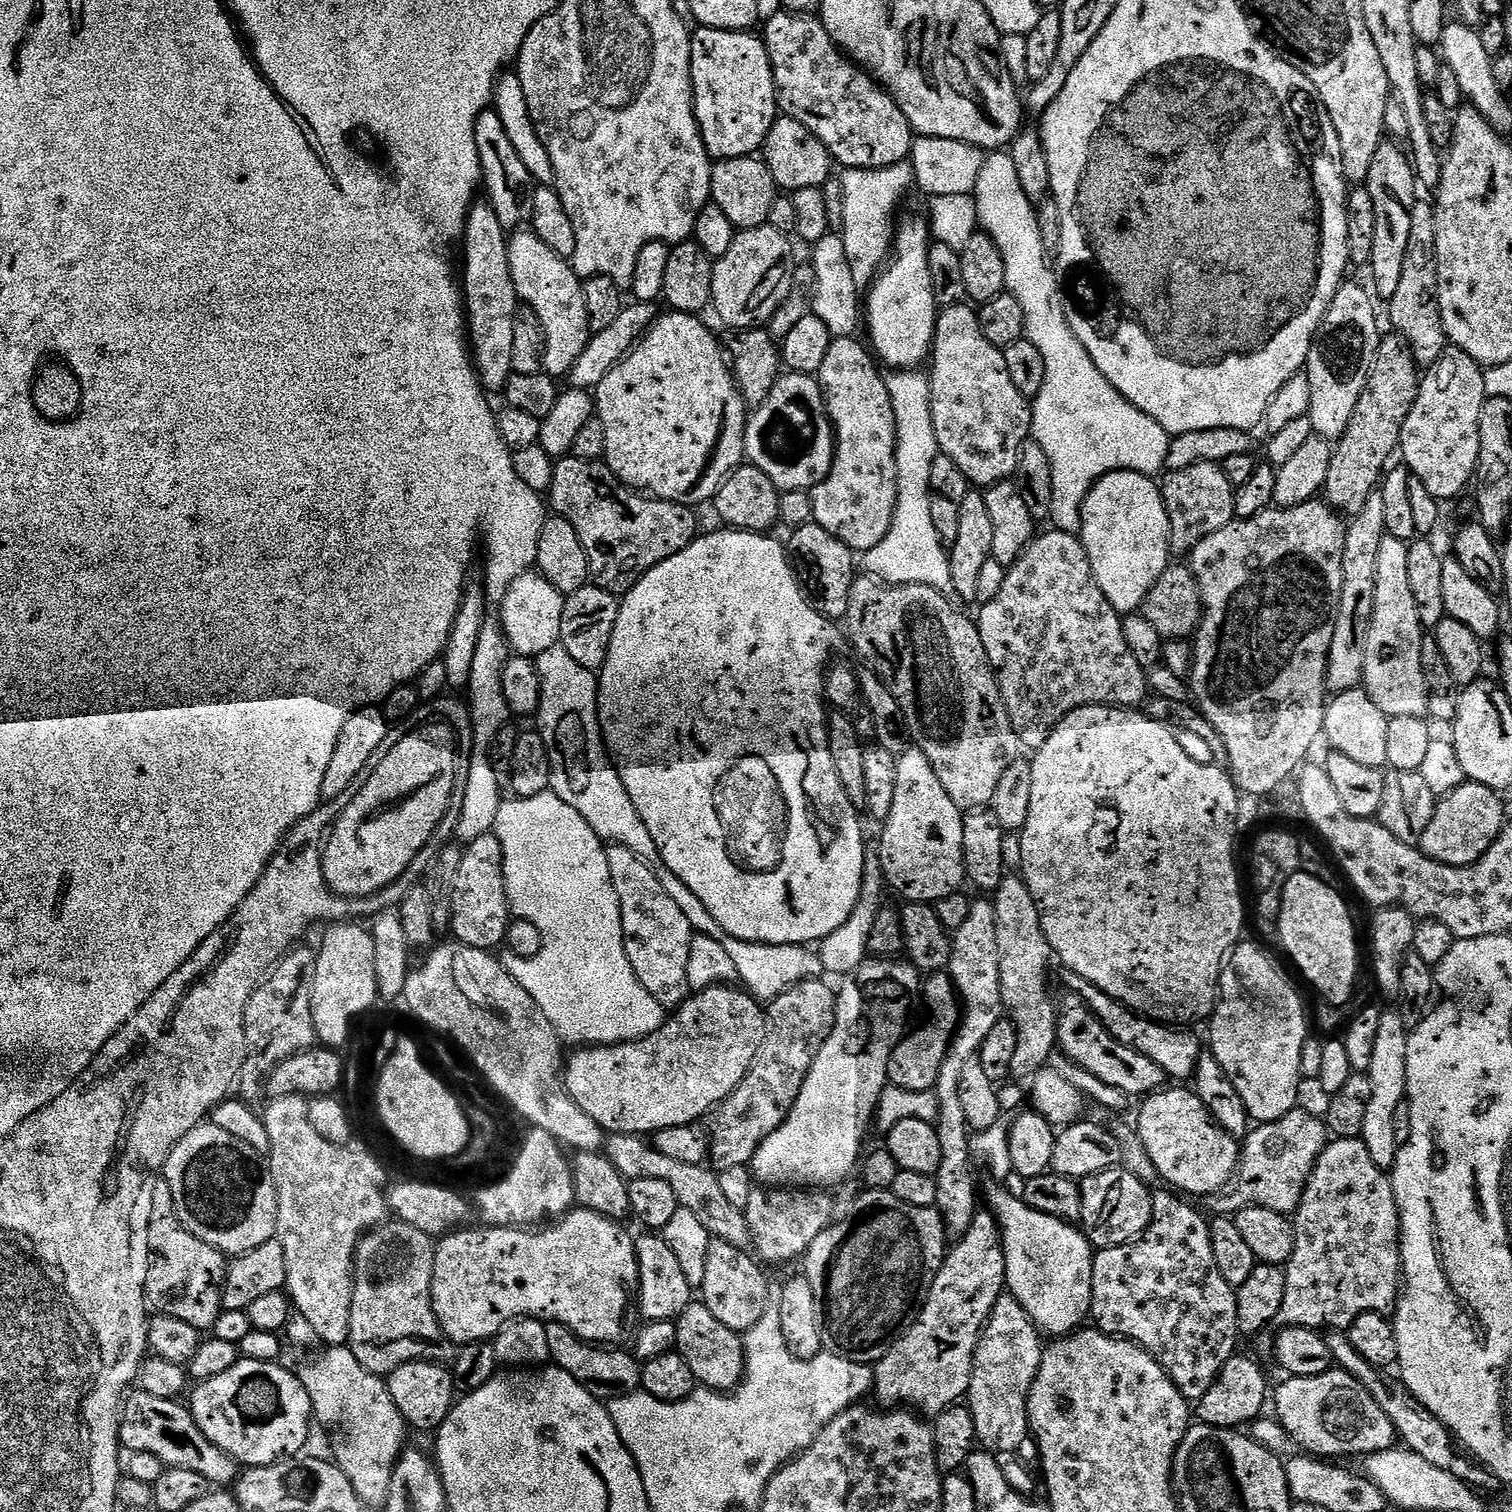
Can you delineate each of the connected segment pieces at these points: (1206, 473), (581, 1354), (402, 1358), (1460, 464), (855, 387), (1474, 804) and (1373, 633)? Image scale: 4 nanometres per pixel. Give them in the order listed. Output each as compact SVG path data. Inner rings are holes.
M1220 464L1186 466L1186 470L1168 472L1164 478L1162 491L1166 514L1172 527L1170 548L1173 553L1191 553L1192 548L1202 542L1202 538L1210 538L1210 534L1222 530L1222 526L1234 519L1237 489L1232 487Z
M549 1323L546 1342L550 1342L551 1363L570 1374L597 1398L612 1398L640 1388L641 1361L631 1351L623 1352L620 1346L597 1346L580 1339L564 1324Z
M397 1218L360 1237L354 1261L347 1347L366 1370L387 1374L415 1360L445 1359L450 1344L432 1309L435 1257L433 1237Z
M1455 346L1445 348L1438 362L1423 373L1418 398L1410 414L1406 414L1400 435L1399 455L1404 455L1403 463L1409 473L1418 482L1422 482L1422 486L1426 486L1426 490L1430 490L1430 494L1434 494L1438 501L1447 502L1462 495L1464 487L1473 483L1476 465L1480 463L1478 418L1482 418L1482 406L1487 397L1484 374L1485 369L1474 358L1470 358L1470 354Z
M851 336L833 339L818 373L824 405L832 419L836 454L830 474L811 491L811 496L813 521L838 537L852 551L863 554L886 536L893 522L897 504L896 418L885 373L880 373L881 365L877 357L857 340Z
M1468 780L1439 797L1434 818L1430 818L1430 826L1426 826L1420 839L1420 851L1434 858L1434 862L1455 868L1478 862L1478 858L1482 858L1482 854L1490 850L1490 846L1506 826L1504 804L1500 801L1500 796L1497 789Z
M1385 535L1378 548L1377 577L1374 590L1374 614L1370 622L1370 634L1366 638L1366 666L1364 667L1364 691L1370 694L1374 706L1390 718L1393 716L1428 716L1428 687L1422 678L1422 642L1426 630L1420 625L1418 606L1414 606L1414 594L1410 587L1408 544L1393 536Z

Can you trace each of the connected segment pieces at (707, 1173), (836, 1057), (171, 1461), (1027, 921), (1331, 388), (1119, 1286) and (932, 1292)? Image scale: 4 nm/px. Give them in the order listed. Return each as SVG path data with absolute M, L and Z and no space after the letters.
M612 1134L606 1140L606 1155L624 1180L661 1180L674 1190L674 1198L682 1208L695 1214L698 1222L706 1226L708 1235L728 1242L739 1250L752 1244L750 1226L747 1224L745 1209L732 1206L726 1200L718 1175L711 1167L691 1164L690 1162L674 1162L674 1158L666 1158L666 1154L658 1154L651 1143L640 1134Z
M867 958L852 973L845 975L842 982L844 982L844 985L838 988L838 995L836 997L836 1021L826 1038L826 1042L820 1047L818 1054L814 1058L814 1062L810 1066L810 1074L798 1094L798 1102L794 1102L794 1106L790 1110L788 1117L782 1122L782 1126L778 1126L778 1130L774 1130L774 1134L770 1134L770 1138L766 1138L766 1142L762 1142L762 1146L758 1146L758 1150L752 1159L750 1165L751 1175L761 1185L811 1186L816 1190L828 1190L831 1189L831 1184L842 1183L851 1172L854 1172L858 1161L861 1159L862 1151L860 1152L860 1146L864 1140L864 1131L867 1130L868 1124L870 1128L870 1125L873 1123L875 1112L880 1103L880 1095L884 1093L884 1089L889 1083L888 1063L892 1057L892 1051L896 1049L896 1045L900 1043L902 1037L905 1035L906 1027L904 1028L904 1023L908 1020L908 1007L912 1004L912 995L915 992L917 995L921 991L922 973L904 958Z
M139 1390L127 1397L120 1417L120 1442L129 1453L154 1454L161 1465L182 1470L194 1470L202 1474L212 1486L232 1486L236 1483L238 1465L230 1454L226 1454L196 1424L191 1411L180 1405L179 1399L154 1398Z
M1016 874L1005 875L993 897L995 906L995 929L997 931L999 969L1001 971L1002 1000L1005 1017L1015 1028L1016 1042L1011 1059L1009 1073L1018 1080L1029 1079L1043 1067L1053 1055L1056 1048L1056 1021L1058 1012L1053 1006L1046 988L1046 958L1051 957L1051 948L1046 942L1042 930L1041 918L1033 895L1025 886L1023 877Z
M1351 282L1340 285L1338 294L1334 294L1334 302L1328 307L1318 326L1316 339L1313 340L1312 349L1308 355L1306 374L1310 378L1310 410L1307 416L1312 420L1315 435L1324 437L1328 442L1339 440L1344 435L1346 426L1350 426L1350 418L1354 418L1354 406L1358 406L1358 398L1362 398L1362 390L1368 387L1368 375L1382 339L1382 331L1380 332L1379 326L1376 325L1373 297L1369 289L1365 288Z
M1157 1191L1153 1195L1152 1221L1140 1236L1129 1244L1101 1248L1093 1255L1090 1320L1099 1331L1130 1340L1147 1350L1166 1370L1184 1399L1198 1402L1214 1378L1218 1378L1224 1363L1237 1351L1236 1294L1214 1262L1209 1221L1203 1220L1199 1210L1187 1204L1187 1199L1168 1192Z
M977 1211L964 1235L955 1243L945 1255L940 1271L932 1279L926 1299L914 1322L909 1323L906 1331L883 1358L875 1361L874 1396L884 1403L881 1405L907 1406L925 1417L935 1418L938 1413L945 1412L967 1397L980 1332L988 1320L990 1310L994 1310L994 1302L998 1302L998 1298L1006 1292L1006 1262L1004 1246L1000 1242L1000 1230L987 1211Z

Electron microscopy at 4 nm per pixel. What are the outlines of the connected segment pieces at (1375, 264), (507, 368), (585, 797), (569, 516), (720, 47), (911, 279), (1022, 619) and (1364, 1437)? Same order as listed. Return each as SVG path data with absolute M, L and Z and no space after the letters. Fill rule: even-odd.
M1396 142L1381 143L1380 149L1376 151L1374 162L1368 168L1368 178L1366 181L1367 195L1374 204L1375 229L1374 246L1370 263L1372 270L1371 287L1376 287L1375 295L1381 296L1384 302L1391 300L1394 290L1398 290L1398 281L1402 279L1402 262L1406 259L1406 242L1410 242L1410 218L1412 217L1412 206L1418 199L1418 181L1416 179L1416 169L1412 167L1411 159L1399 148L1401 146Z
M491 203L473 204L462 237L462 295L466 305L466 328L470 333L474 367L480 377L480 383L489 394L503 393L508 379L513 375L514 326L522 308L521 298L514 286L514 278L510 274L509 239L509 233L502 226L502 222L498 222L498 214L494 214Z
M561 646L546 650L535 657L535 661L538 674L542 678L538 731L540 737L546 742L552 763L551 791L555 792L558 798L562 798L562 802L574 806L574 810L578 810L578 814L586 818L590 830L594 830L594 834L598 834L601 840L608 844L621 844L634 850L634 854L638 854L638 858L642 858L642 862L646 862L646 866L654 870L658 882L666 886L666 894L670 894L670 898L674 898L674 902L682 906L682 914L690 918L693 929L701 936L714 938L714 942L722 942L726 954L730 954L730 959L734 961L734 970L738 970L739 983L757 1000L771 1002L795 984L801 984L804 980L817 979L824 972L824 968L819 955L811 947L803 944L755 944L739 940L726 934L726 930L722 930L722 926L718 926L718 922L710 918L710 910L706 910L706 906L698 902L698 897L689 890L686 882L682 882L682 878L678 878L678 874L674 874L674 870L670 870L662 862L658 854L658 846L654 846L654 838L650 838L650 830L646 830L646 822L638 818L638 810L634 810L634 802L630 802L630 794L626 794L626 786L622 786L622 778L618 778L616 767L608 759L608 749L604 747L604 735L600 729L600 711L596 705L597 673L574 662L570 654Z
M571 454L557 459L550 496L551 511L566 518L566 522L570 522L574 530L578 530L578 538L586 550L589 577L596 586L615 594L631 590L650 569L666 562L666 558L686 550L686 546L690 546L698 535L696 516L692 513L695 511L687 503L657 500L651 495L630 489L609 470L607 464L599 460L579 460Z
M697 27L692 32L692 102L696 105L696 121L709 156L729 160L751 156L764 147L772 124L778 119L778 97L768 57L768 47L759 35L748 32L727 32L717 28Z
M908 220L901 228L899 225L892 261L873 281L873 288L866 296L866 320L868 316L873 351L886 366L896 370L917 369L931 355L940 313L928 268L931 243L930 228L925 221Z
M1059 530L1041 531L1008 569L1002 590L979 609L978 627L986 658L1000 687L1000 697L1010 714L1014 734L1025 749L1041 748L1046 738L1074 710L1091 704L1135 709L1149 699L1149 673L1126 644L1121 613L1106 602L1090 570L1088 555L1079 535Z
M1329 1370L1317 1376L1293 1376L1282 1380L1274 1388L1274 1416L1305 1453L1316 1458L1363 1458L1397 1443L1394 1426L1390 1418L1382 1414L1382 1406L1378 1406L1378 1402L1374 1402L1355 1376L1348 1372Z

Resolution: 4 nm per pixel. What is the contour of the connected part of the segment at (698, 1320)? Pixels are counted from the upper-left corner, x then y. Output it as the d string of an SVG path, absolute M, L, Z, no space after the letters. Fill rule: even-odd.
M693 1302L685 1308L683 1314L675 1321L676 1346L675 1351L679 1352L682 1358L686 1358L686 1366L694 1370L694 1378L705 1388L713 1392L726 1392L736 1387L744 1377L744 1341L741 1333L728 1329L718 1322L710 1310L702 1302Z

